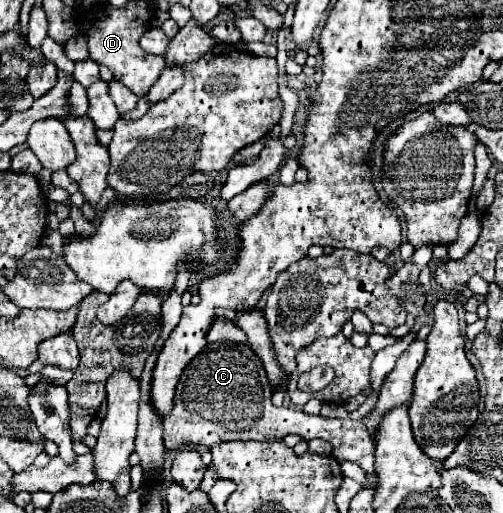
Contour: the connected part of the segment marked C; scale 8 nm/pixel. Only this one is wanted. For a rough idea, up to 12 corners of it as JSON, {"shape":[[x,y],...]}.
{"shape":[[209,343],[183,371],[165,449],[299,435],[333,445],[373,489],[353,419],[271,403],[249,345]]}

